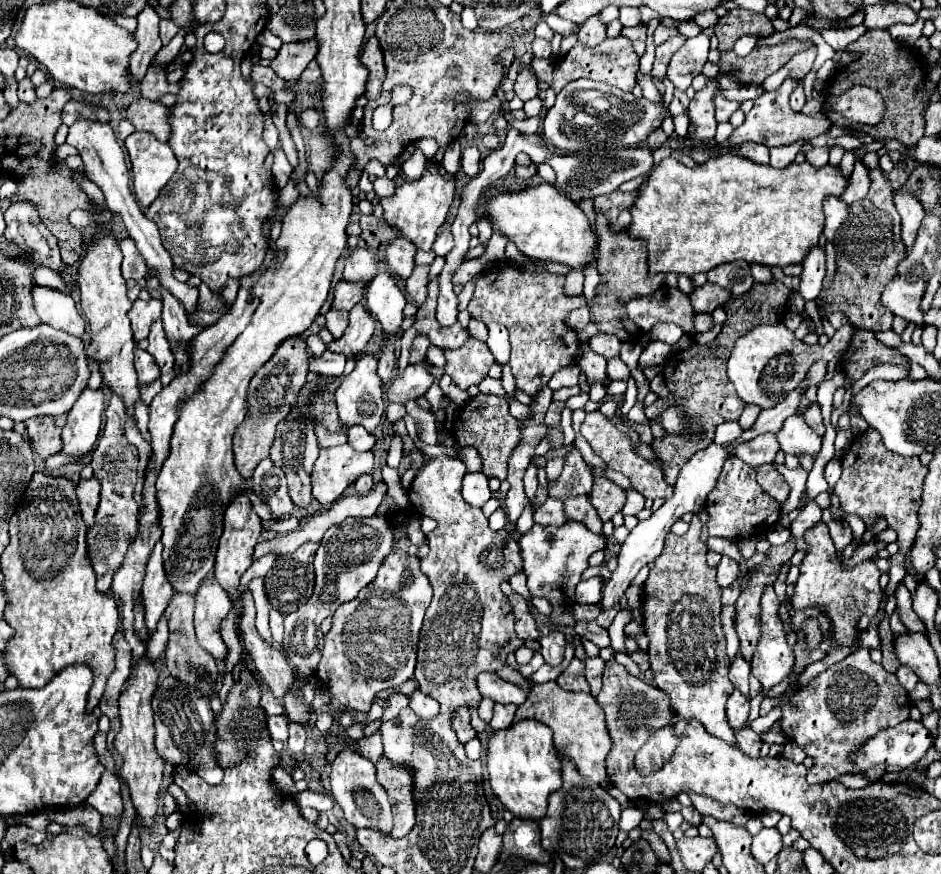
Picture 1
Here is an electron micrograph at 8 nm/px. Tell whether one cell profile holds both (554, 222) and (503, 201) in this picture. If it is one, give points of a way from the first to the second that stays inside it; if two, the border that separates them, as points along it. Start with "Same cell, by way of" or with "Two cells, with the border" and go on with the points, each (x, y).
Same cell, by way of (529, 213)

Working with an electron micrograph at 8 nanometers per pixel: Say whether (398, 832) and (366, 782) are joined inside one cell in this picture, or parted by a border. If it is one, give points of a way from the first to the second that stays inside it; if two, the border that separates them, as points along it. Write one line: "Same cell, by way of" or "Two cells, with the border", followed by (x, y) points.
Two cells, with the border (376, 765), (378, 784), (380, 784), (380, 786), (384, 788), (385, 793), (388, 795), (392, 811), (393, 826), (390, 835)

